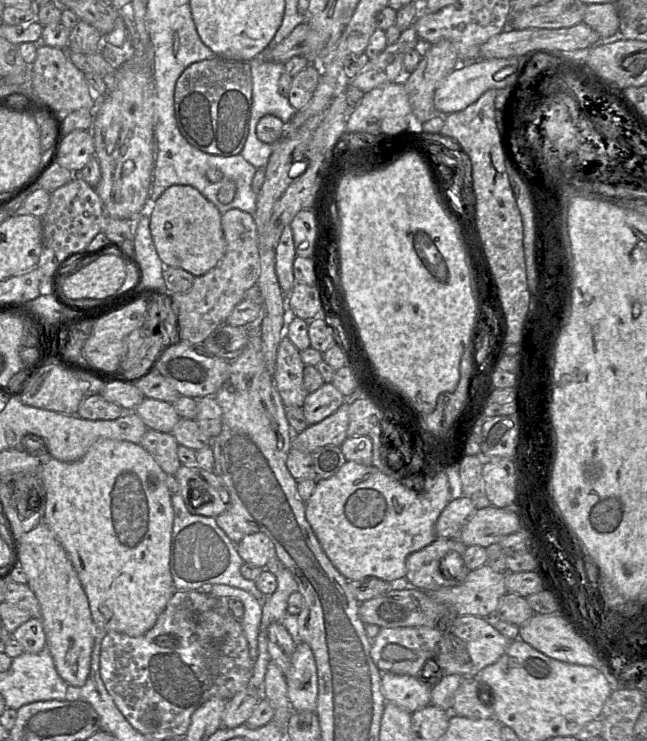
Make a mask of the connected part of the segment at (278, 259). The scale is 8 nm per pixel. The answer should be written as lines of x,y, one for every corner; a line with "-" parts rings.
290,225
284,227
275,248
275,273
281,291
289,294
295,284
293,276
293,261
296,257
292,229

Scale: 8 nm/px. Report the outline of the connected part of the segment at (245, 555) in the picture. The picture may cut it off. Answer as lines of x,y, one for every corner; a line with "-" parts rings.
261,532
243,537
236,543
236,549
242,560
265,569
266,565
277,558
273,542

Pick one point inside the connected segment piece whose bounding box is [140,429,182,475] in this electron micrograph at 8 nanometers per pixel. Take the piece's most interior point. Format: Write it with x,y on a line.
163,447

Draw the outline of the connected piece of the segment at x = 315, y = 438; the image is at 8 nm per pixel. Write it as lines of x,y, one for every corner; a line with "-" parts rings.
343,403
338,410
321,422
310,425
299,434
294,434
291,448
313,453
322,446
340,447
347,439
349,404

